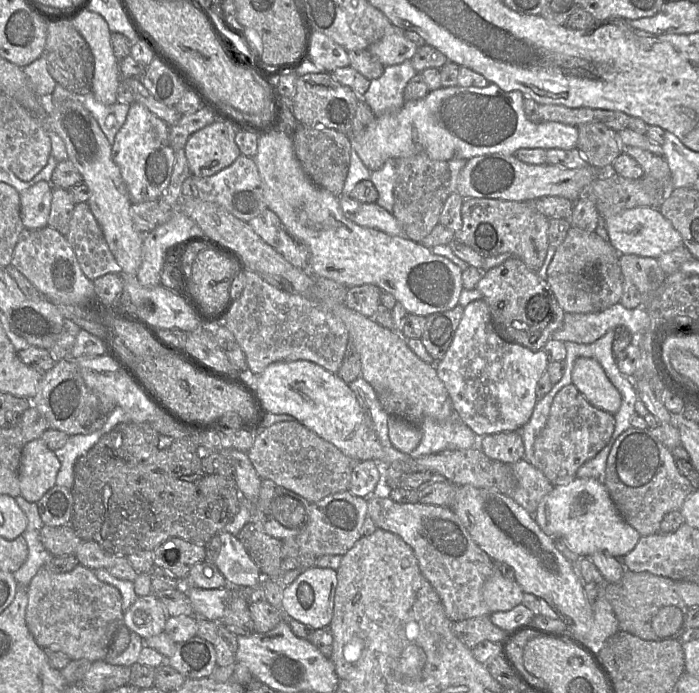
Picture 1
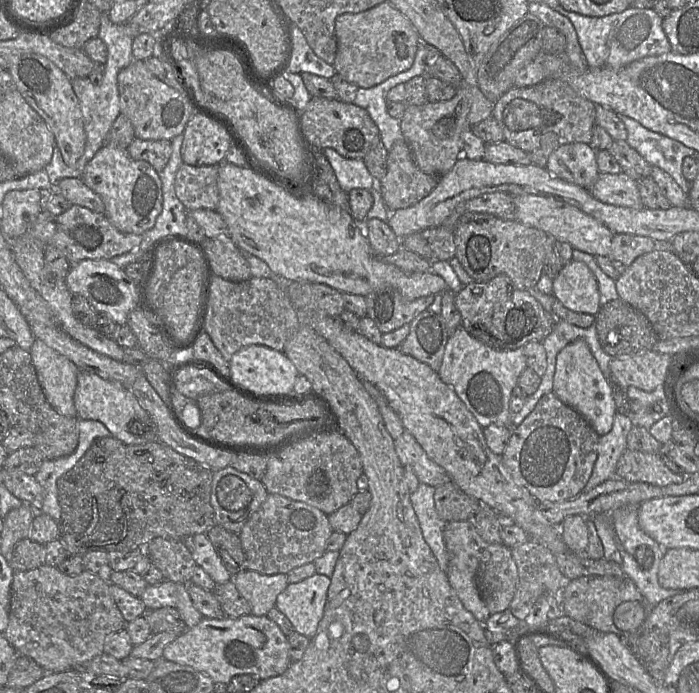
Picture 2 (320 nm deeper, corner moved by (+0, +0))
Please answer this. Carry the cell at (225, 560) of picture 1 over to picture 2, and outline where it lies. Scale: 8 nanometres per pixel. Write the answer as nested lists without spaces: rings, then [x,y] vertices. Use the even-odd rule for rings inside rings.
[[[196,534],[189,539],[192,556],[216,584],[223,584],[232,579],[206,534]]]

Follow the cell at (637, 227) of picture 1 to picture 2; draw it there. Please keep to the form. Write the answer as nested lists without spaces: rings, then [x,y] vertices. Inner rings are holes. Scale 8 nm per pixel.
[[[543,194],[516,195],[514,196],[514,204],[514,220],[545,232],[555,242],[567,242],[576,250],[593,256],[609,255],[613,232],[577,207],[553,196]]]

